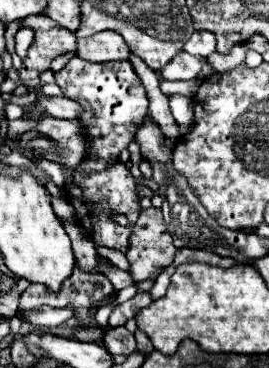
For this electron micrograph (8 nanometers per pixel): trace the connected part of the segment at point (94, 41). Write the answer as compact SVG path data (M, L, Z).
M101 31L85 39L77 39L77 51L75 55L83 61L97 61L97 63L107 63L107 61L123 61L127 59L129 47L119 37L119 33L111 31Z

